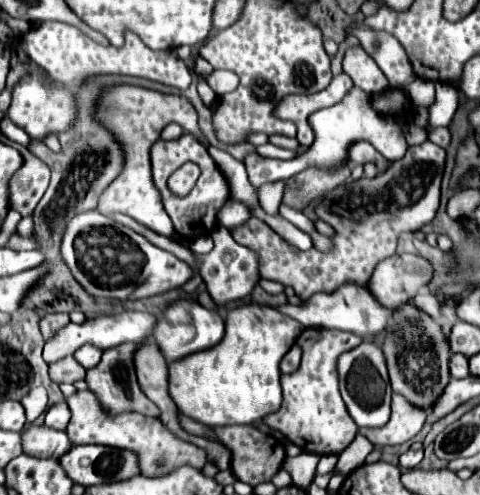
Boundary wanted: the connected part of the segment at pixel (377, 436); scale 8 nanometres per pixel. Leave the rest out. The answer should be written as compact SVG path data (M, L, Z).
M394 394L390 422L382 428L360 428L360 434L364 434L374 446L396 446L414 438L424 422L424 410L414 408L410 402L406 402L406 398Z

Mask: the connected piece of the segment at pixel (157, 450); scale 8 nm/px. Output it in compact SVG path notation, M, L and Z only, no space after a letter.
M82 390L68 396L66 404L72 412L66 434L74 444L104 444L104 446L136 450L140 456L140 468L144 476L164 476L180 464L192 464L194 468L204 468L208 460L206 450L176 438L160 424L158 418L148 418L136 412L124 412L120 416L104 414L96 396L90 390Z

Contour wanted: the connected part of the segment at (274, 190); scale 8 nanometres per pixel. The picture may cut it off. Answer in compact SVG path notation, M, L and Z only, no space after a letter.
M272 182L265 184L258 190L259 202L264 211L270 215L278 215L278 209L282 201L284 182Z

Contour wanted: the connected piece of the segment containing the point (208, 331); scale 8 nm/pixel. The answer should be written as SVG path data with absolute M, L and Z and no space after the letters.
M179 299L178 302L170 304L154 328L156 344L160 346L160 352L164 354L166 362L182 360L182 358L196 354L198 350L204 350L204 348L208 350L224 338L224 333L225 323L220 312L208 310L198 301L191 299Z

